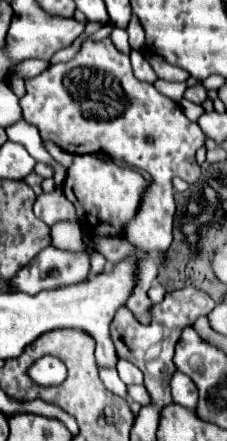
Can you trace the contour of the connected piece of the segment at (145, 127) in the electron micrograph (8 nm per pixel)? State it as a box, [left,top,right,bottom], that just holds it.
[20,38,206,254]

